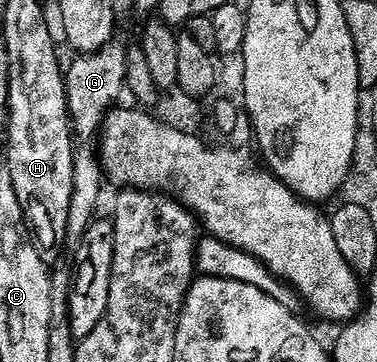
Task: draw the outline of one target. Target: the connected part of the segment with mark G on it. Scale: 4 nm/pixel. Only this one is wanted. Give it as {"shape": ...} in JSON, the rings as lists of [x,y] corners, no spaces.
{"shape":[[[118,41],[106,43],[100,51],[80,54],[66,68],[67,108],[71,114],[71,130],[78,144],[73,161],[73,201],[69,209],[67,238],[78,241],[87,231],[87,226],[96,218],[99,207],[99,194],[103,191],[105,176],[100,164],[91,156],[91,147],[87,142],[94,140],[97,128],[108,111],[112,110],[125,95],[127,86],[127,47]]]}

